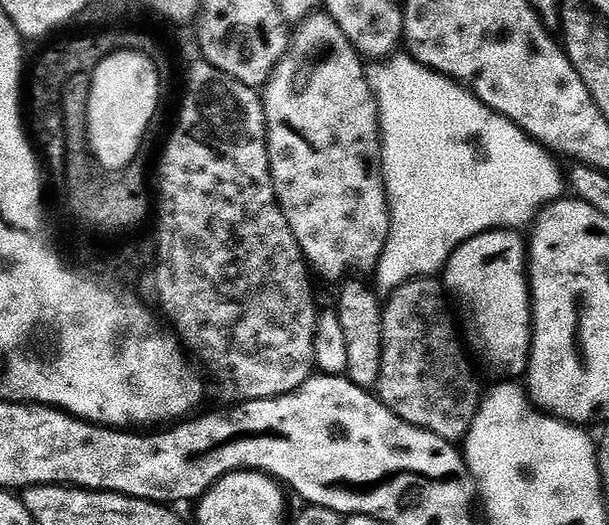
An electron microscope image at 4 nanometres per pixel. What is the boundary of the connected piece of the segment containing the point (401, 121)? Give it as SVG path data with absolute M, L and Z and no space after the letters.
M393 54L385 59L383 62L376 62L367 69L366 75L368 77L368 84L372 87L372 92L376 96L376 105L380 111L380 166L384 174L384 188L388 192L388 213L392 221L390 222L390 234L388 235L388 241L384 247L384 252L380 255L380 263L376 265L376 271L374 273L374 279L380 284L389 284L389 286L395 286L397 284L405 284L408 280L415 280L417 278L428 278L433 275L432 268L428 264L437 264L437 266L443 266L447 264L448 259L452 257L452 252L459 244L465 244L471 236L481 236L483 232L490 232L493 230L520 230L525 226L531 225L535 221L536 217L540 215L540 209L553 204L556 200L561 199L566 192L566 180L560 177L560 170L556 166L553 153L549 149L545 148L543 144L536 143L531 136L525 134L521 128L515 122L515 119L508 118L499 124L497 117L494 115L492 108L486 106L473 94L472 89L449 78L448 76L442 75L440 72L434 72L431 68L428 68L424 64L419 64L413 56L407 54Z

